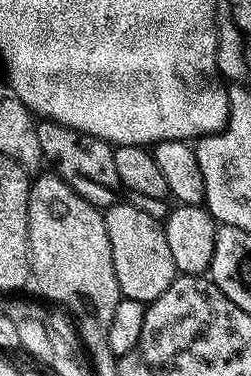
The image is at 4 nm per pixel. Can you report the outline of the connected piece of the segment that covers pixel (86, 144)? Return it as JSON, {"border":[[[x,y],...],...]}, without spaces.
{"border":[[[39,124],[37,139],[41,141],[44,161],[52,164],[54,175],[60,176],[71,189],[100,210],[106,210],[120,199],[121,185],[117,178],[115,148],[96,136],[86,136],[60,124]]]}

